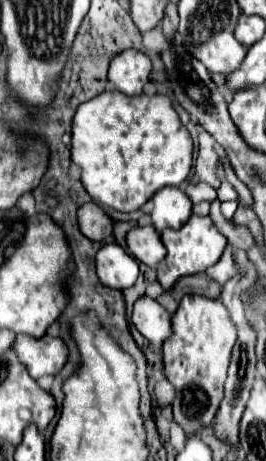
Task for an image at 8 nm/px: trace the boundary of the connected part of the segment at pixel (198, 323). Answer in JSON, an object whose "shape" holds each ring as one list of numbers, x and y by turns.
{"shape":[[184,296,172,316,172,330,174,334,164,342,164,374,176,388,172,402,174,420,190,436,214,420,224,396,226,368,238,330,222,300,210,300,208,296]]}

